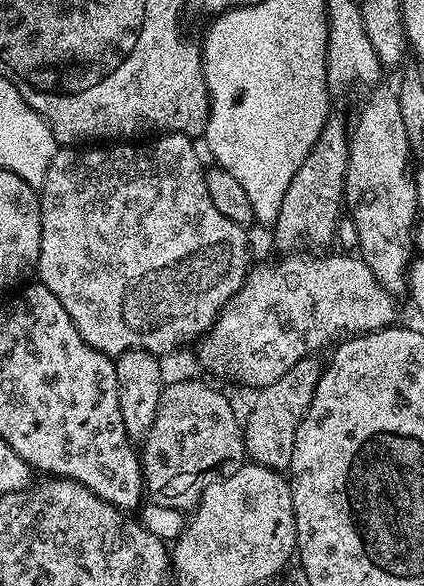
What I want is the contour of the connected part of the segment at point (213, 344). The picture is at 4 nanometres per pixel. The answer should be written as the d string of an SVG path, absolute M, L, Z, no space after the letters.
M290 253L282 257L279 263L251 266L242 288L223 303L210 330L197 340L199 365L214 375L240 379L246 387L261 389L272 385L272 381L280 381L280 377L284 377L296 361L313 356L321 347L329 348L345 335L365 335L368 331L380 331L391 326L398 315L394 308L395 296L382 288L372 269L357 254L341 254L318 259L322 257Z

